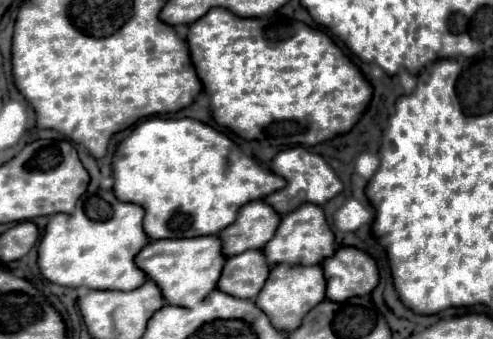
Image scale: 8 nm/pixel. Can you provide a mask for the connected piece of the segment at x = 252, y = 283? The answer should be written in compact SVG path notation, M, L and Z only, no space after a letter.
M244 251L240 255L228 257L216 289L240 299L254 299L268 279L268 263L260 251Z

